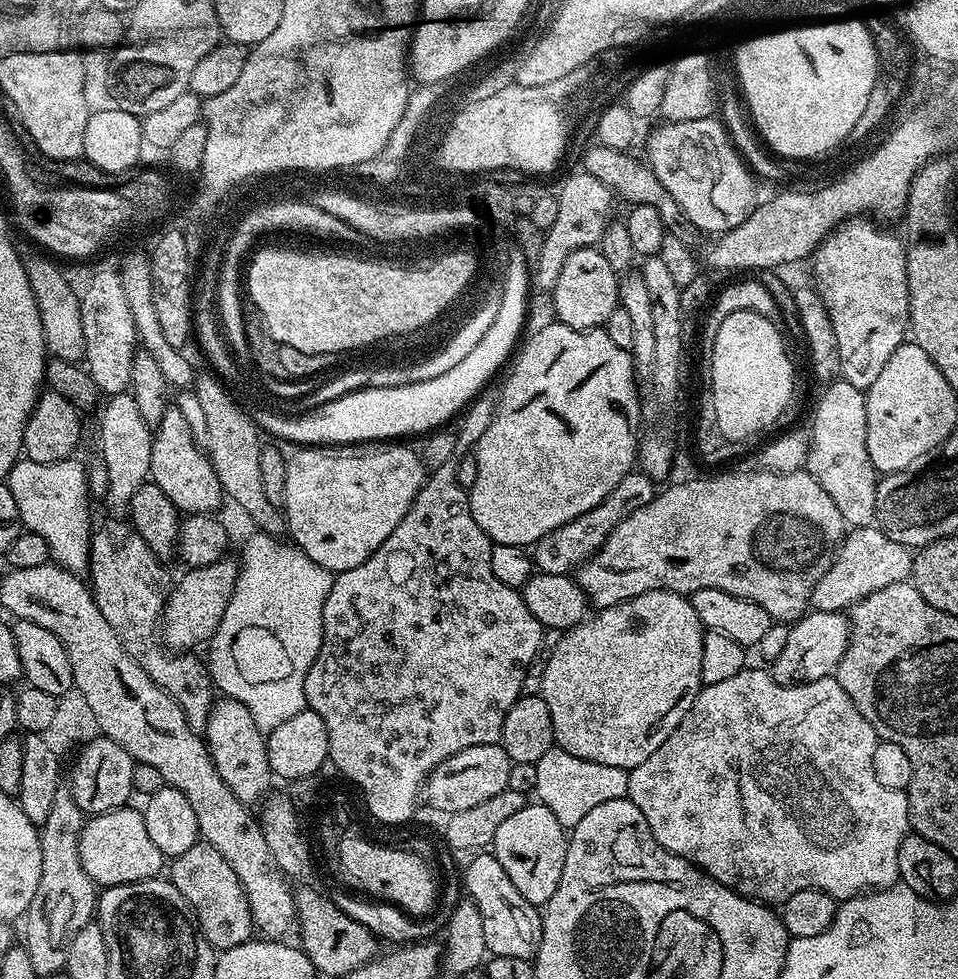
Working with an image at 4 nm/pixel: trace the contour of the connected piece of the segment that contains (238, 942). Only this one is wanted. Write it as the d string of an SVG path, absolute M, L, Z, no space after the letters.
M197 842L186 850L186 854L175 857L170 864L172 885L182 894L182 898L192 909L196 924L213 950L223 950L242 946L253 939L254 925L246 894L242 890L242 882L238 882L238 874L230 870L230 862L222 858L214 846L206 842Z

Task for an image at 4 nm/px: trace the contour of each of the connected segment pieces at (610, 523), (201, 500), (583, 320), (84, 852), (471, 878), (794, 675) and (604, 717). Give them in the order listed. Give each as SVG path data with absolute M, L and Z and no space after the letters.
M643 470L628 472L626 478L622 478L622 482L614 486L612 493L601 504L594 506L594 510L574 518L566 526L558 526L558 530L550 530L550 534L531 545L530 555L535 571L559 576L575 573L580 565L586 563L602 547L606 538L610 538L610 534L619 523L630 514L634 514L634 510L650 503L657 491L657 485Z
M175 406L168 407L166 414L162 414L162 422L154 429L150 480L160 486L167 498L184 514L215 513L220 500L225 499L218 474L214 474L205 449L196 443L194 434L190 434L190 425L186 418L182 418L182 410Z
M599 247L579 248L566 258L562 266L562 274L558 274L558 282L550 293L552 308L556 311L555 319L561 324L577 328L583 332L587 328L603 326L614 314L620 302L620 281L618 274L610 270L610 262L602 258Z
M125 806L115 808L91 817L80 829L76 841L76 855L80 864L94 883L104 888L113 888L119 884L133 884L150 880L165 871L166 857L150 839L146 831L143 811L139 807Z
M488 850L481 851L473 855L473 860L469 862L468 869L462 877L462 888L467 899L473 900L478 906L478 914L482 914L482 930L486 934L486 946L492 956L505 956L506 958L522 958L532 960L535 957L538 946L542 942L542 922L544 921L541 909L537 905L526 902L522 894L518 894L514 882L506 875L506 870L502 870L502 862Z
M809 611L788 629L782 654L771 661L770 671L779 684L805 684L832 676L848 645L849 622L844 612Z
M650 590L646 594L638 594L634 598L623 600L609 608L593 611L582 623L567 629L561 635L558 646L554 646L547 653L548 661L544 667L542 686L538 693L546 702L546 706L550 706L550 722L554 726L555 747L568 751L576 758L585 759L586 762L616 766L625 770L631 770L634 766L646 762L646 758L650 758L650 754L654 754L654 750L658 750L658 746L662 746L662 742L666 742L666 738L670 738L670 734L674 734L678 722L682 722L682 718L686 718L690 706L694 706L694 698L700 693L704 684L702 642L705 631L698 614L694 614L691 599L680 595L679 592L668 590Z

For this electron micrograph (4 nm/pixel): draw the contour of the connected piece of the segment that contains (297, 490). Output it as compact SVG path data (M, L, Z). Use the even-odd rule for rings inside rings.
M365 442L355 445L355 447L304 446L296 450L293 456L289 455L287 457L288 469L286 470L286 498L282 505L282 515L286 521L286 532L290 537L291 543L295 544L297 548L302 549L314 562L318 562L318 566L322 566L334 574L345 572L362 562L366 562L366 558L370 558L370 554L374 554L374 550L378 550L378 546L382 546L382 542L386 542L386 538L390 538L394 526L398 526L398 522L402 522L406 510L410 510L410 506L414 502L418 490L424 485L426 479L426 469L421 453L417 449L415 452L414 449L407 448L404 444L407 443Z

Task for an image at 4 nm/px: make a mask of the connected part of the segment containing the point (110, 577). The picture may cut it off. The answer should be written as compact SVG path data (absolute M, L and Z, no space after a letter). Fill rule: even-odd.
M93 531L92 548L88 551L87 575L92 576L92 596L102 618L110 622L114 634L118 634L124 649L134 657L138 666L146 670L146 674L166 695L178 702L190 726L203 730L214 703L212 677L209 676L207 667L192 657L195 655L173 654L166 650L158 635L164 614L166 585L169 583L164 568L165 565L140 536L129 534L125 540L119 540L112 532Z

